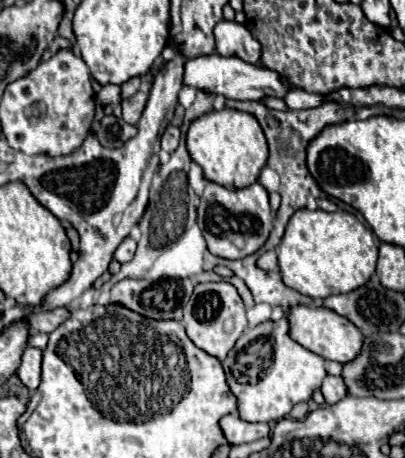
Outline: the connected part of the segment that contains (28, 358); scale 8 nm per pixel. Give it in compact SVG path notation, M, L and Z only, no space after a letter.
M26 347L24 355L22 355L22 363L16 371L16 375L20 377L20 381L34 391L36 385L40 385L40 361L42 361L42 351L34 349L34 347Z

